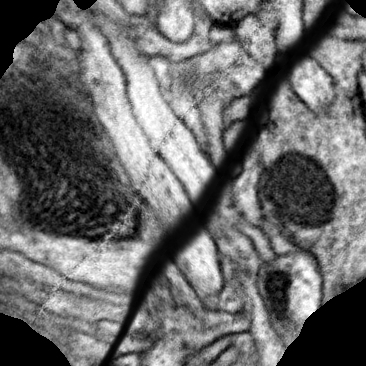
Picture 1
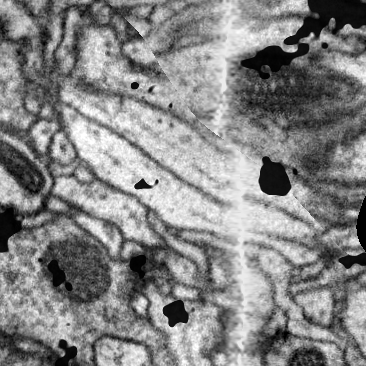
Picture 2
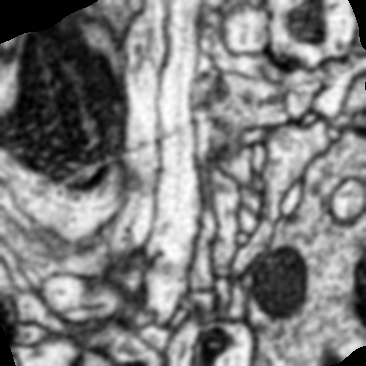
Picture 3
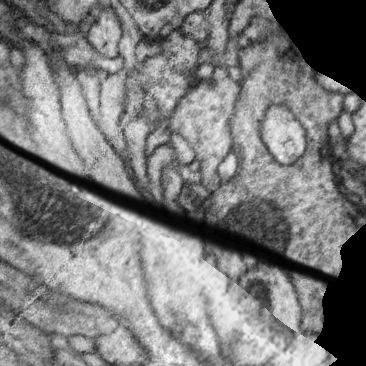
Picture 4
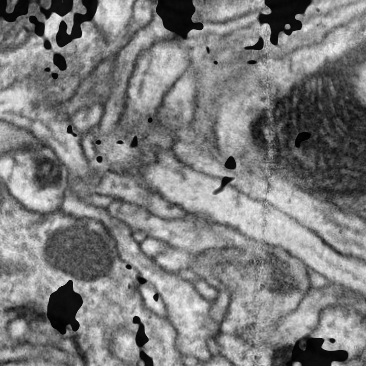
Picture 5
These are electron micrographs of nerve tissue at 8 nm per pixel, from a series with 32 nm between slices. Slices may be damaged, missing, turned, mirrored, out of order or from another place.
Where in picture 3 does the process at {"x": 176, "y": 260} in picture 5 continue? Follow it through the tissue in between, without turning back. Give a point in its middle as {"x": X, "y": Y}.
{"x": 251, "y": 199}

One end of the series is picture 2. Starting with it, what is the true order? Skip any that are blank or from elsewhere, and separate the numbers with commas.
2, 4, 1, 3, 5

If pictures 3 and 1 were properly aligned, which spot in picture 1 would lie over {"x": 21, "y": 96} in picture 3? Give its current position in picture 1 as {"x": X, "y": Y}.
{"x": 17, "y": 178}

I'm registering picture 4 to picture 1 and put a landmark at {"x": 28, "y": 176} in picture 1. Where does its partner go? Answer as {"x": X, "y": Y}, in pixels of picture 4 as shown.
{"x": 16, "y": 192}

